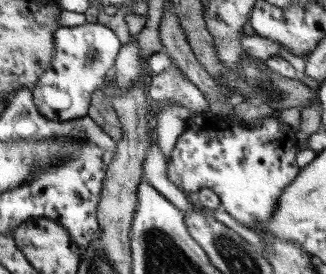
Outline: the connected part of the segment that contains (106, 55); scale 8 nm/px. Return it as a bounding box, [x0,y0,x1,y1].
[31,22,121,123]

